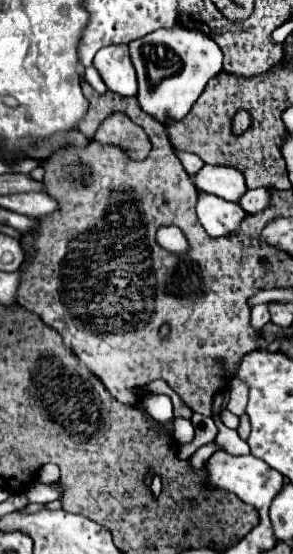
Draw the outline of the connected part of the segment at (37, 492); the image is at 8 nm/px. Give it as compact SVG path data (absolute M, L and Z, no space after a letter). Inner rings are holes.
M36 482L30 485L25 492L29 503L49 503L59 498L59 493L49 485Z

